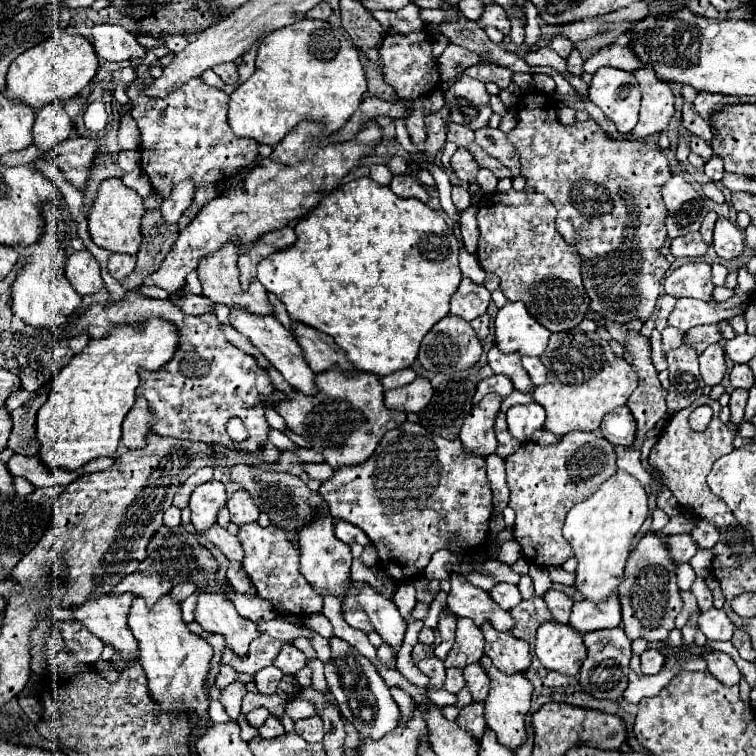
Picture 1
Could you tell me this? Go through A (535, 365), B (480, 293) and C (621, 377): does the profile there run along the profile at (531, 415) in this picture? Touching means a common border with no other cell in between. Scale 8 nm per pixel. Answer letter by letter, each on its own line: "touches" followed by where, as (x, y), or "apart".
A: apart
B: apart
C: touches (544, 411)

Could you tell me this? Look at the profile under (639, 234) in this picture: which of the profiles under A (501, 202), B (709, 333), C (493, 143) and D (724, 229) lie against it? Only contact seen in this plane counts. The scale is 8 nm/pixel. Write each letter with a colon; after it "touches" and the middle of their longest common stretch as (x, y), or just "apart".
A: touches (567, 243)
B: apart
C: touches (516, 151)
D: apart

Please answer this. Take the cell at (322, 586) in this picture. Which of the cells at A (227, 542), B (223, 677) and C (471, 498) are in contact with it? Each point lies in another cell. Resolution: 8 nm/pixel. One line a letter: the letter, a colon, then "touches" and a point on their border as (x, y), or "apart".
A: apart
B: apart
C: touches (331, 515)

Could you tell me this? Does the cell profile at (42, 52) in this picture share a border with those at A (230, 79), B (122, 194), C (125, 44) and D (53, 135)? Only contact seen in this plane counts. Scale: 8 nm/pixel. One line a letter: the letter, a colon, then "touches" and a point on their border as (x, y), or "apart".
A: apart
B: apart
C: touches (95, 52)
D: touches (49, 103)

